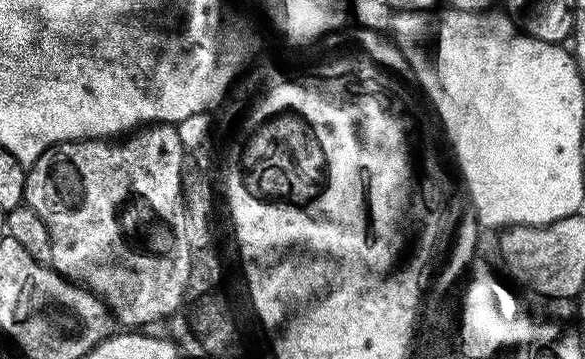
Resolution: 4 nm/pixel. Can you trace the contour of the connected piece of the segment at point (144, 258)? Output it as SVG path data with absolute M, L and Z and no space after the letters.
M170 122L148 124L118 140L104 140L102 138L79 138L76 142L59 142L41 152L39 159L27 171L24 203L45 220L45 228L49 228L49 240L53 248L50 265L62 274L64 278L75 282L78 286L85 286L88 290L98 294L107 303L114 321L123 326L147 326L150 322L170 319L178 312L185 301L189 290L191 256L189 244L185 238L186 209L183 207L181 188L181 162L185 149L181 144L176 127Z

